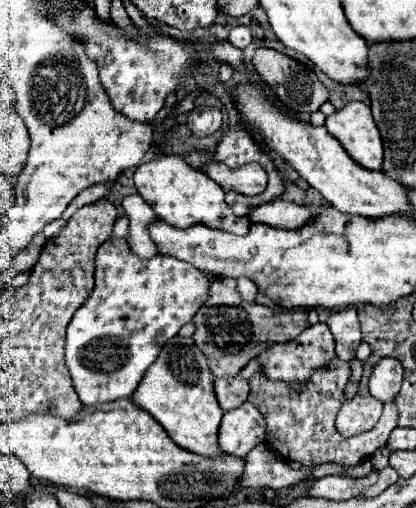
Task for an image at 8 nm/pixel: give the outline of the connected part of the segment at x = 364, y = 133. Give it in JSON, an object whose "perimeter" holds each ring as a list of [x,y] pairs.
{"perimeter":[[[348,102],[342,110],[334,112],[332,116],[326,118],[328,132],[344,146],[344,150],[364,168],[368,170],[380,170],[382,168],[382,140],[380,140],[380,132],[372,120],[370,114],[370,106],[364,102]]]}

